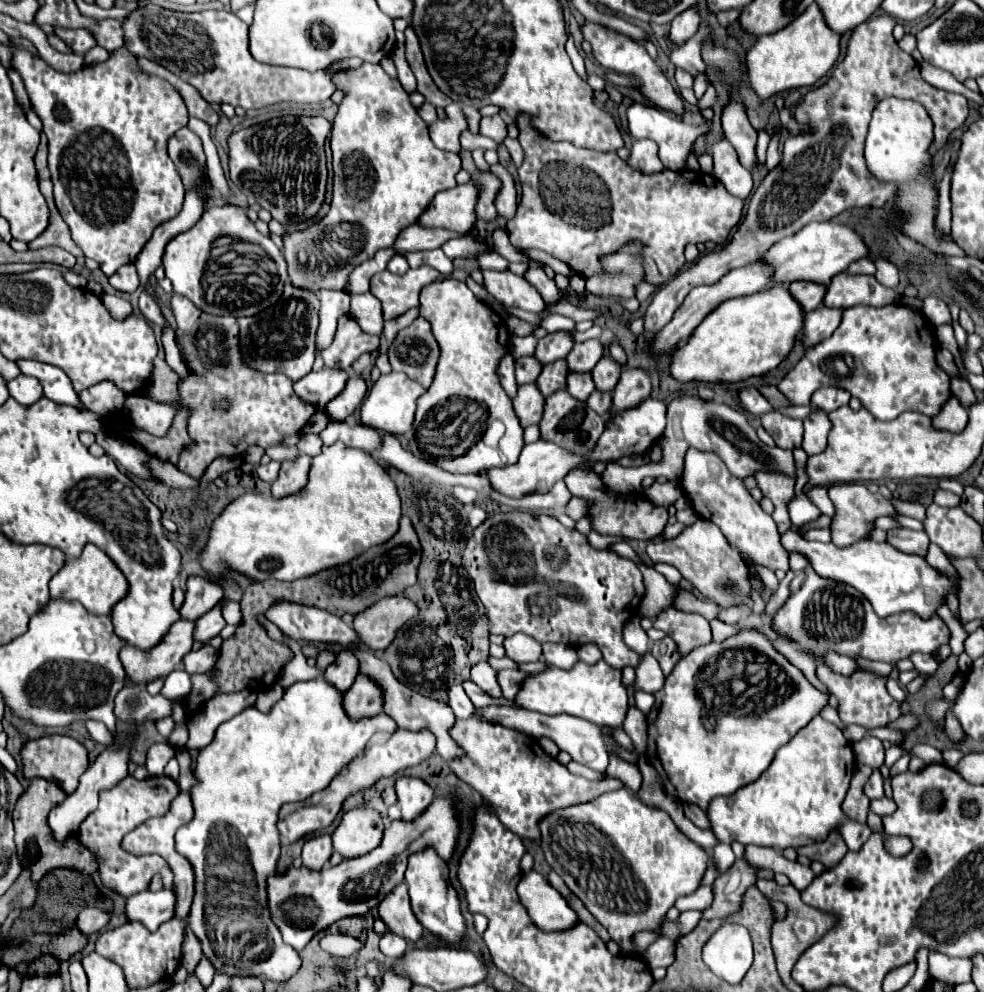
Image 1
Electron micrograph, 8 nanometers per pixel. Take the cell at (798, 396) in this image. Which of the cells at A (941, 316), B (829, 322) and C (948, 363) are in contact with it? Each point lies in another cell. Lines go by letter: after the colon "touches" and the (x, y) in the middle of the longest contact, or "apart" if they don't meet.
A: touches (928, 320)
B: touches (832, 332)
C: touches (939, 366)

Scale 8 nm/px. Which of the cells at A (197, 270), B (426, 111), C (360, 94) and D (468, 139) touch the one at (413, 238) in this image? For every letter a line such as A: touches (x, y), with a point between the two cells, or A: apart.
A: apart
B: apart
C: touches (400, 232)
D: apart

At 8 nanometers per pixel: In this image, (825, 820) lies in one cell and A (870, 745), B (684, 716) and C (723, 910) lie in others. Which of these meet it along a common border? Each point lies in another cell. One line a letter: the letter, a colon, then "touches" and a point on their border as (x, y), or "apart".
A: touches (854, 754)
B: touches (766, 768)
C: touches (729, 867)

